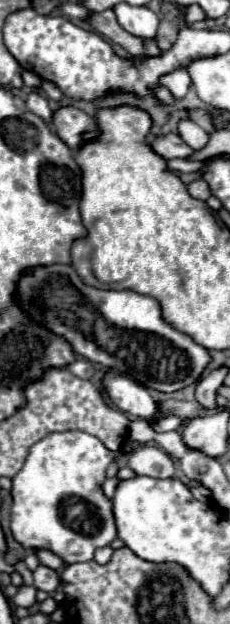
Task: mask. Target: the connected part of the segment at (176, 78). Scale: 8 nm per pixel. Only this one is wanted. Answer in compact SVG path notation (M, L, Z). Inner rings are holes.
M185 68L175 70L173 74L163 76L163 78L161 78L161 82L163 82L171 92L173 92L173 96L175 96L175 98L185 98L187 88L189 88L189 84L191 84L189 74L185 72Z

